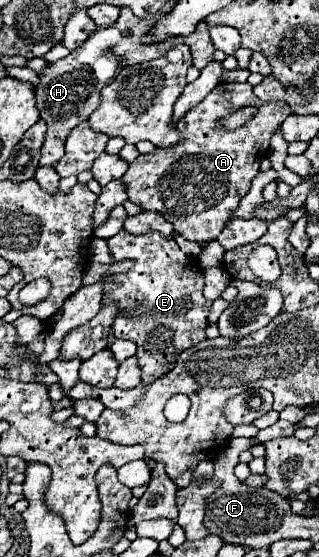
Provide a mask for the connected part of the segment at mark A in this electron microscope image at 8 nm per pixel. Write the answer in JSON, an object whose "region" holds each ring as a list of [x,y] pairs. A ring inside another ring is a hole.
{"region":[[[218,83],[214,91],[178,123],[182,141],[178,141],[176,147],[154,149],[130,163],[122,177],[128,199],[142,209],[158,211],[174,225],[174,231],[188,241],[214,241],[260,171],[260,161],[268,155],[272,133],[290,113],[286,103],[260,103],[250,83]],[[242,107],[256,107],[258,111],[246,125],[226,131],[218,119]]]}

